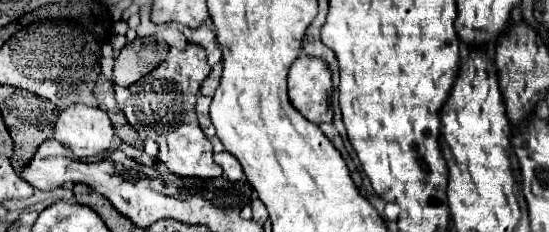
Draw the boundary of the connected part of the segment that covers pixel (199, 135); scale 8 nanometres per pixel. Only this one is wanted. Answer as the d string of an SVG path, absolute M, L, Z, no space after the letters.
M188 44L184 52L172 48L168 58L156 70L152 70L128 88L130 96L122 106L128 124L132 122L132 128L136 130L134 122L138 122L138 132L142 130L144 136L152 138L158 144L158 160L170 172L180 176L222 176L222 168L212 160L212 144L200 130L194 112L198 88L208 74L210 66L206 62L206 52L202 46Z

